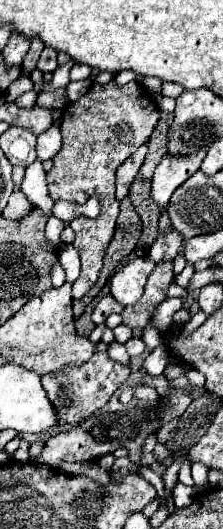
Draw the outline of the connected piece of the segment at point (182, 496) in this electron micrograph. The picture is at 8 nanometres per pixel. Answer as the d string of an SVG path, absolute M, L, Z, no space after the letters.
M177 483L173 489L173 501L177 507L187 507L193 501L193 495L195 495L193 487L187 487L183 483Z

